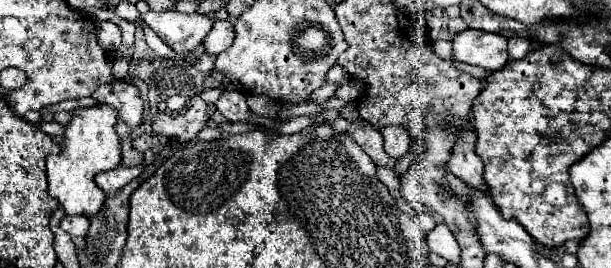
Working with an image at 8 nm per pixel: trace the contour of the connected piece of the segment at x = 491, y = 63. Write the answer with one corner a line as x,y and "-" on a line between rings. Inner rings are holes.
463,30
453,38
453,58
457,62
481,66
489,72
503,70
509,62
507,38
481,30

